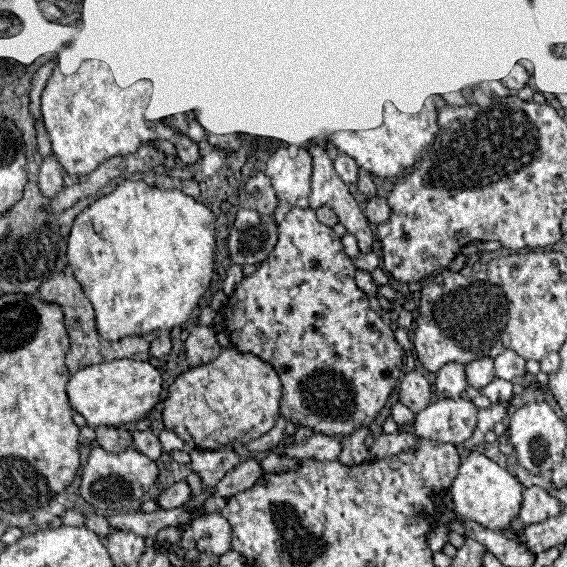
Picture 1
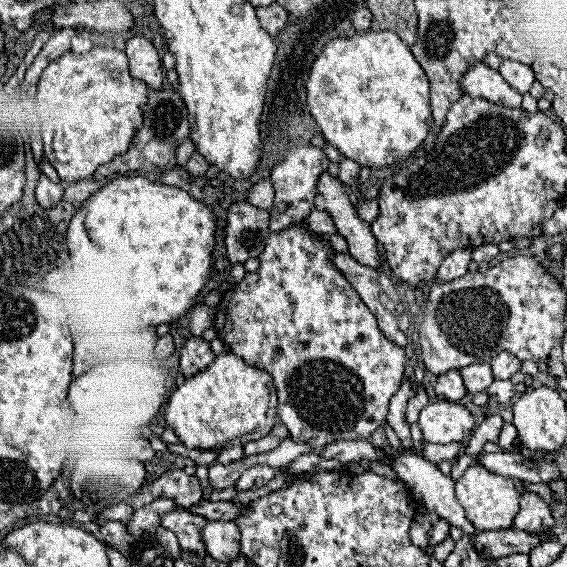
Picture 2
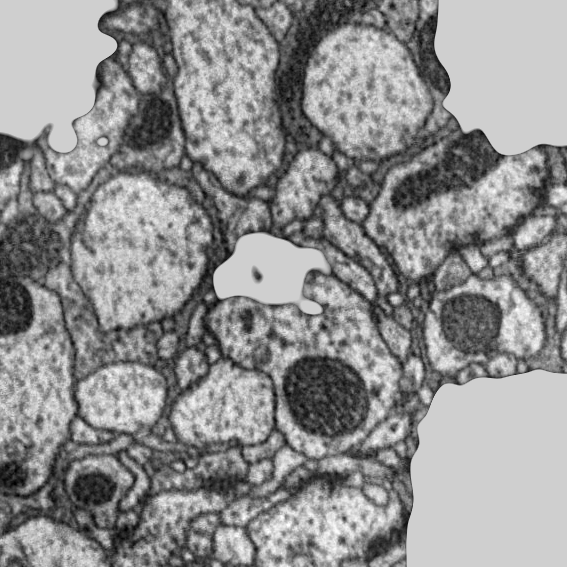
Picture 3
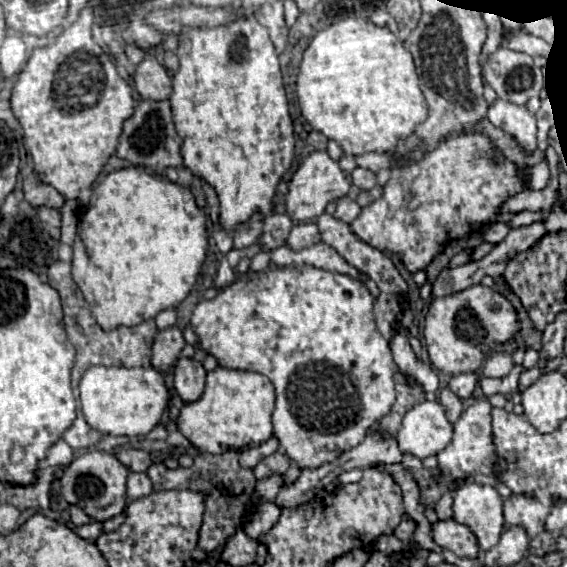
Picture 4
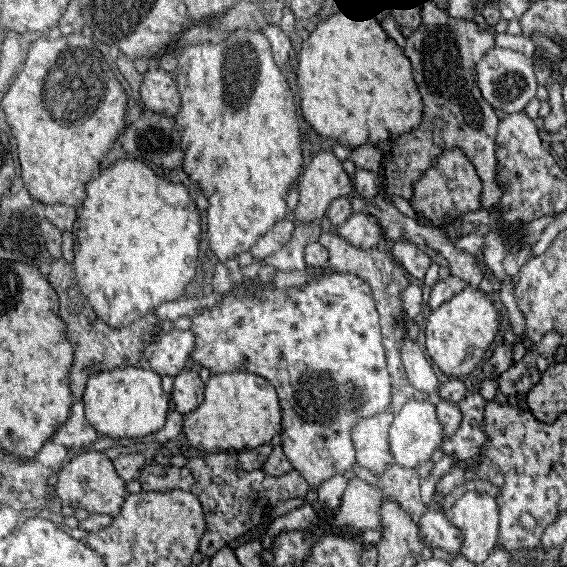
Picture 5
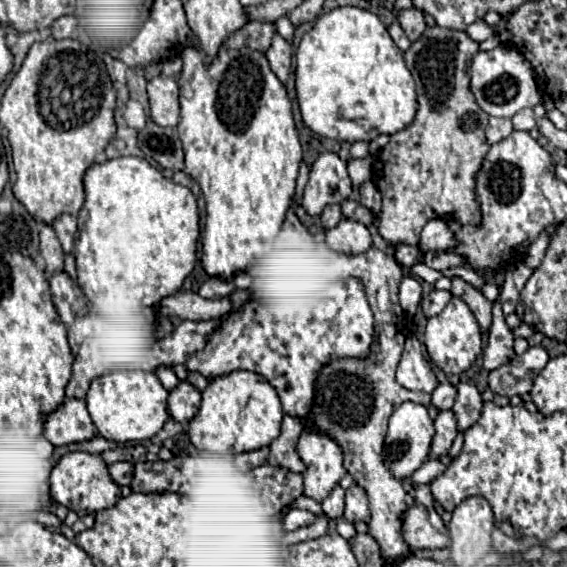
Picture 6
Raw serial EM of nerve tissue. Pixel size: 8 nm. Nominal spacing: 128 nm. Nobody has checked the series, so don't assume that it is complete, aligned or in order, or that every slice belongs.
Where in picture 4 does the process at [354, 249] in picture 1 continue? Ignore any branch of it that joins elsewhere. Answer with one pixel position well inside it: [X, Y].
[306, 235]

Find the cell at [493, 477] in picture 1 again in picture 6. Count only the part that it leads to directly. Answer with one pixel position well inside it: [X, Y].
[471, 523]

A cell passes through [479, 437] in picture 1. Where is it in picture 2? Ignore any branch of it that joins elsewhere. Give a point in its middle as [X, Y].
[436, 454]

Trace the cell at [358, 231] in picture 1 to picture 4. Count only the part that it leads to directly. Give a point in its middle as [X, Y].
[371, 262]

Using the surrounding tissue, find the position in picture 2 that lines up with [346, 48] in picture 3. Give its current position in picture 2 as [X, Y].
[346, 48]

